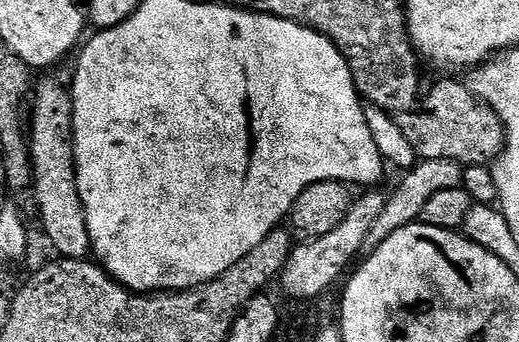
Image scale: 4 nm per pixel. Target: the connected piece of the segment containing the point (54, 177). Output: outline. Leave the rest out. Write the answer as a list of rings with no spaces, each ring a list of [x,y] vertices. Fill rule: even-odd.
[[[52,81],[37,94],[33,102],[33,115],[27,118],[27,143],[29,165],[32,167],[31,193],[37,201],[37,214],[41,217],[41,226],[49,237],[49,242],[62,258],[88,259],[91,254],[89,233],[77,195],[77,174],[73,168],[73,104],[67,90]]]

